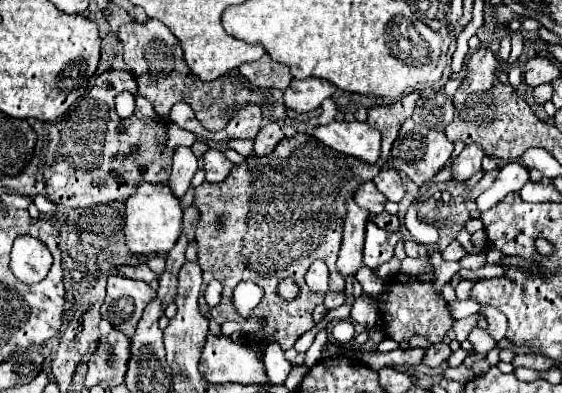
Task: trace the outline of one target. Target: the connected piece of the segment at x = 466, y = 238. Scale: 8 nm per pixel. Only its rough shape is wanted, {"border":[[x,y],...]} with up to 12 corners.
{"border":[[465,229],[457,233],[455,240],[468,253],[484,253],[472,245],[471,235]]}

